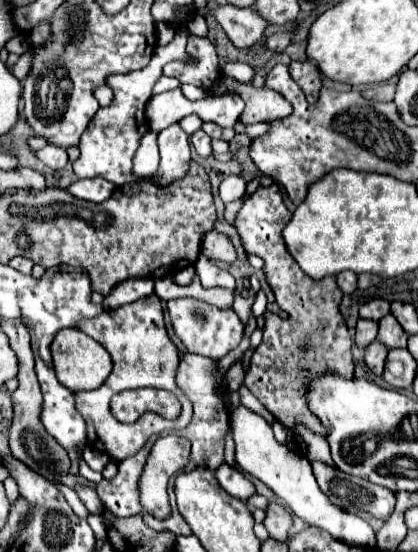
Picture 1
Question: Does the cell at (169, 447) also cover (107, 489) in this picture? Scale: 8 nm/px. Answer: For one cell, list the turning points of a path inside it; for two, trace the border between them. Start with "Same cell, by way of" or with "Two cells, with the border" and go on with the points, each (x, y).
Two cells, with the border (144, 515), (139, 501), (139, 477), (151, 455), (154, 444), (161, 435)

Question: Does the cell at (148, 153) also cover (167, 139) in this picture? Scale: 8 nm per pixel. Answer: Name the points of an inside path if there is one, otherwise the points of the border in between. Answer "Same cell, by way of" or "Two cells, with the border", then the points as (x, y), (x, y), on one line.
Two cells, with the border (153, 177), (153, 175), (158, 171), (160, 163), (159, 146), (157, 141), (158, 133)

